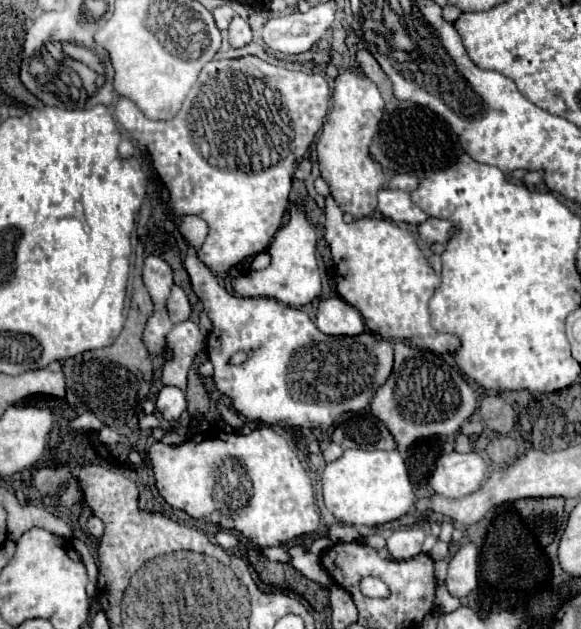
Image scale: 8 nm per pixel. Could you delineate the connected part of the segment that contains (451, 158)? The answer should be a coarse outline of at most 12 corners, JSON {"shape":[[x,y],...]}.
{"shape":[[368,51],[356,61],[386,101],[372,157],[424,179],[464,153],[428,107],[398,101]]}

